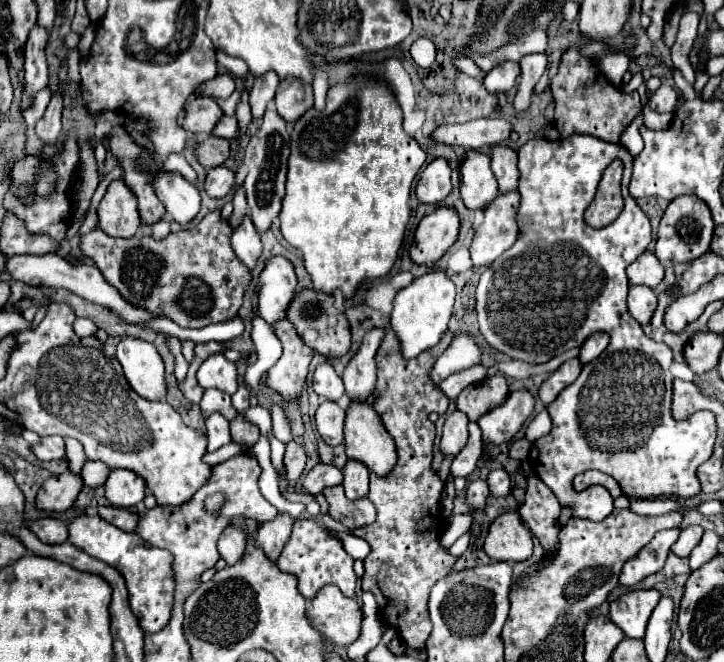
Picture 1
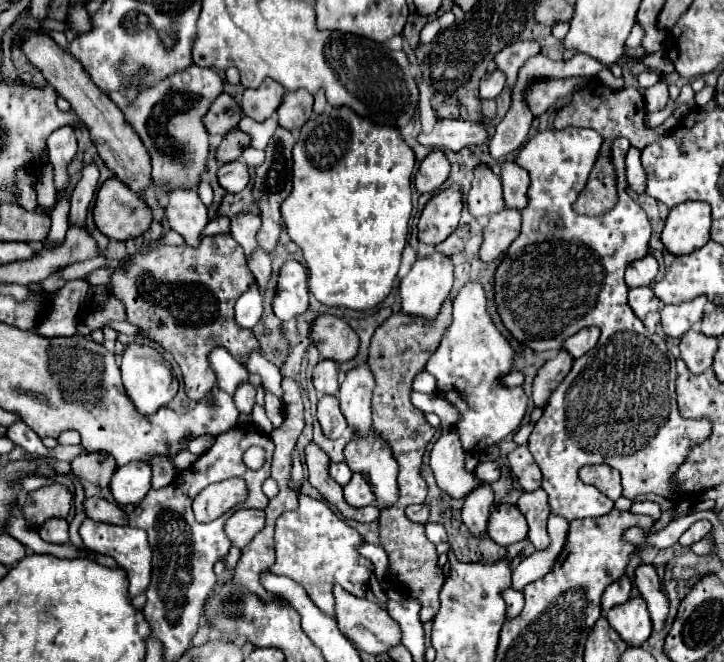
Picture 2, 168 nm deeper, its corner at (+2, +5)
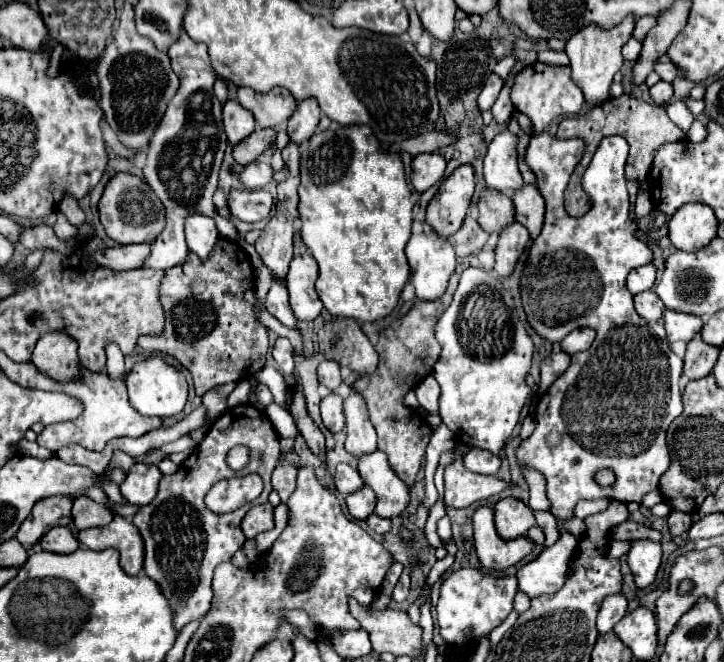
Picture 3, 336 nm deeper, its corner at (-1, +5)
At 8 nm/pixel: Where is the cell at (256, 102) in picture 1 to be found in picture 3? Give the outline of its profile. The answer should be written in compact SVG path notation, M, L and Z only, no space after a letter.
M237 88L237 100L255 116L261 128L275 128L287 122L297 108L297 100L285 88L275 88L267 94L259 94L251 88Z

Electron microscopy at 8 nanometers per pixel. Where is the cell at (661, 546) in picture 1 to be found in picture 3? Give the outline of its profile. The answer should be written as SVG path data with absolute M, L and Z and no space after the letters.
M623 594L607 596L601 604L599 616L597 616L597 630L599 634L607 634L613 630L613 626L625 616L627 612L627 600Z

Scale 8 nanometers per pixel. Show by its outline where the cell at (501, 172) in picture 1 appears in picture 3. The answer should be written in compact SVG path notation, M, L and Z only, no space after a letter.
M525 184L525 188L519 194L513 194L513 204L517 212L517 222L521 222L531 232L531 238L537 238L545 218L545 200L539 194L539 190L535 186Z

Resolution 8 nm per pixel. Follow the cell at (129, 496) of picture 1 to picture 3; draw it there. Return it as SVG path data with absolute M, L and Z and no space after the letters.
M137 464L127 472L127 478L121 482L121 494L129 504L145 506L149 504L159 488L161 472L153 464Z

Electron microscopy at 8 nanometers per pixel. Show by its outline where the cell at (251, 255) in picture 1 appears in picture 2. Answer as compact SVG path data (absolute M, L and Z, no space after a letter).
M256 248L254 252L252 252L252 256L248 258L248 270L254 274L254 278L258 280L258 286L260 288L264 288L266 286L266 282L268 282L268 278L270 278L270 254L268 252L264 252L262 248Z

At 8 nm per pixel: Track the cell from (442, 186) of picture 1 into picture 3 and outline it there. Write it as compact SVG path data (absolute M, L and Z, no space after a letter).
M437 152L419 154L411 162L411 184L417 192L425 192L443 178L445 158Z

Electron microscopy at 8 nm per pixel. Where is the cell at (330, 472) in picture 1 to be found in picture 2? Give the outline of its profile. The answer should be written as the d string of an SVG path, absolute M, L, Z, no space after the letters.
M340 462L340 464L330 464L330 468L328 468L328 472L330 472L330 476L340 484L340 486L346 486L348 482L350 482L350 478L352 478L352 470L344 464L344 462Z

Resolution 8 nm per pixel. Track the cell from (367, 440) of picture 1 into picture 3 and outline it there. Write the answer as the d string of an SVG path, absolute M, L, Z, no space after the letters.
M383 452L367 454L359 462L359 474L363 482L377 494L375 514L381 518L395 518L409 506L409 486L387 466Z

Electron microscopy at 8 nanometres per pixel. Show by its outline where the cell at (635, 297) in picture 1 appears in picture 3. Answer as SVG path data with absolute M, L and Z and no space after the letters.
M649 290L649 292L635 296L635 310L641 314L641 318L645 318L649 322L657 322L663 316L665 306L659 300L659 296L653 290Z

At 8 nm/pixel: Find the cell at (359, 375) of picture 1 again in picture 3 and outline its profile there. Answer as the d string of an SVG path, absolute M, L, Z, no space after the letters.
M351 392L351 396L345 400L343 408L345 408L345 418L347 418L345 450L355 458L375 452L377 434L367 418L367 406L363 406L363 398L359 398L359 394Z

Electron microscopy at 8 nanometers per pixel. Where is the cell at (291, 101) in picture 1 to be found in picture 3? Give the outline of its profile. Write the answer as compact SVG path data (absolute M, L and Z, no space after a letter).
M313 98L303 100L299 104L299 110L295 110L295 114L287 122L287 134L289 134L291 142L301 144L301 142L309 140L319 124L319 118L321 118L321 110L319 110L317 102Z

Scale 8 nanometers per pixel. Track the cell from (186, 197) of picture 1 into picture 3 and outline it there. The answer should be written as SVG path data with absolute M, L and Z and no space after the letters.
M203 216L187 218L185 236L187 236L189 250L195 252L201 260L209 258L211 250L215 248L217 240L219 240L219 232L215 228L215 222L211 222L211 218L203 218Z

